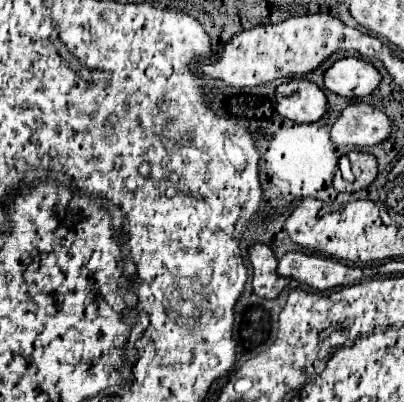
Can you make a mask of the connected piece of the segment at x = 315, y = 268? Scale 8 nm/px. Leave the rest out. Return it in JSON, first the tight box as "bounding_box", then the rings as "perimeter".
{"bounding_box":[278,252,358,290],"perimeter":[[[304,252],[284,254],[278,262],[278,274],[308,284],[314,290],[330,290],[358,282],[358,268]]]}

